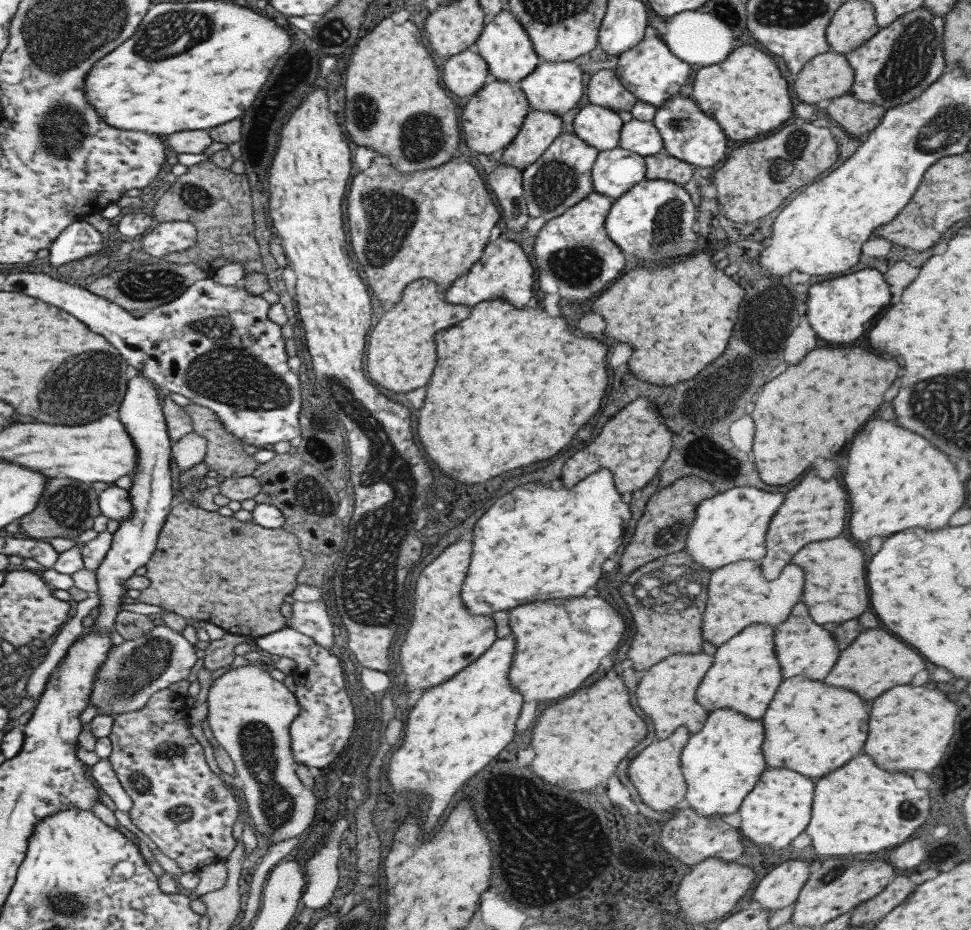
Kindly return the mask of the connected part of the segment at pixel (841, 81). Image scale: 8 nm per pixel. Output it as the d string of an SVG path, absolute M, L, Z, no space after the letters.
M828 50L814 56L802 66L799 74L796 74L791 90L799 102L815 106L819 100L829 100L849 93L851 84L853 84L853 69L847 64L844 54Z

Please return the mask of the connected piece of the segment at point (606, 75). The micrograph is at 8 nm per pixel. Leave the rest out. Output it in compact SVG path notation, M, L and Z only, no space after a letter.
M614 69L598 70L587 81L587 100L595 106L606 106L611 110L627 110L636 103L636 98L615 76Z

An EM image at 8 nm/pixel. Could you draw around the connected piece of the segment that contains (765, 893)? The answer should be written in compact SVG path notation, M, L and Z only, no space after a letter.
M798 859L784 861L757 882L751 900L771 911L794 904L812 868L813 864Z

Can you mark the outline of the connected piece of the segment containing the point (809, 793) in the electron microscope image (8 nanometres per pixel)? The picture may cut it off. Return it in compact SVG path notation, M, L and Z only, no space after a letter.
M766 766L755 786L741 801L738 832L755 846L773 850L785 848L799 833L804 832L810 819L814 782L785 767Z

